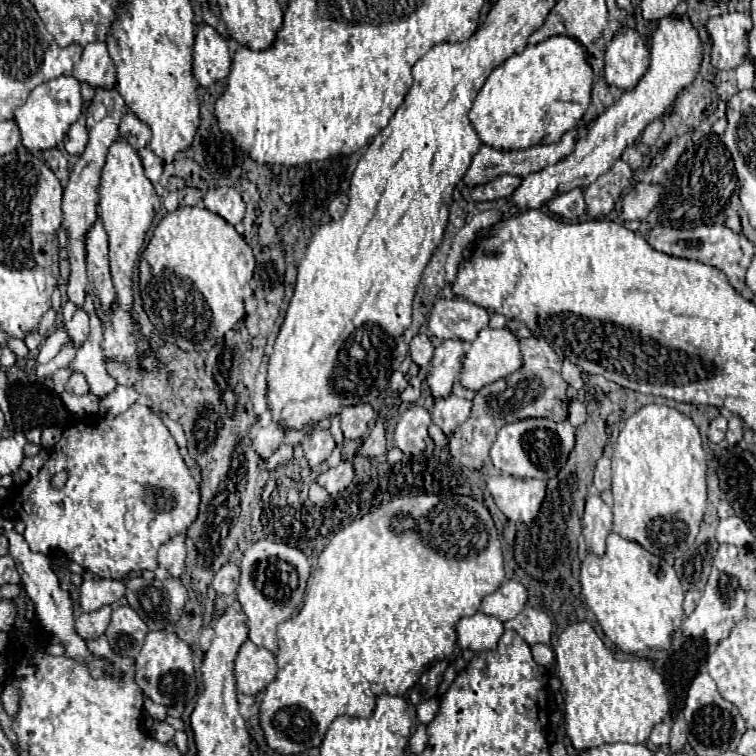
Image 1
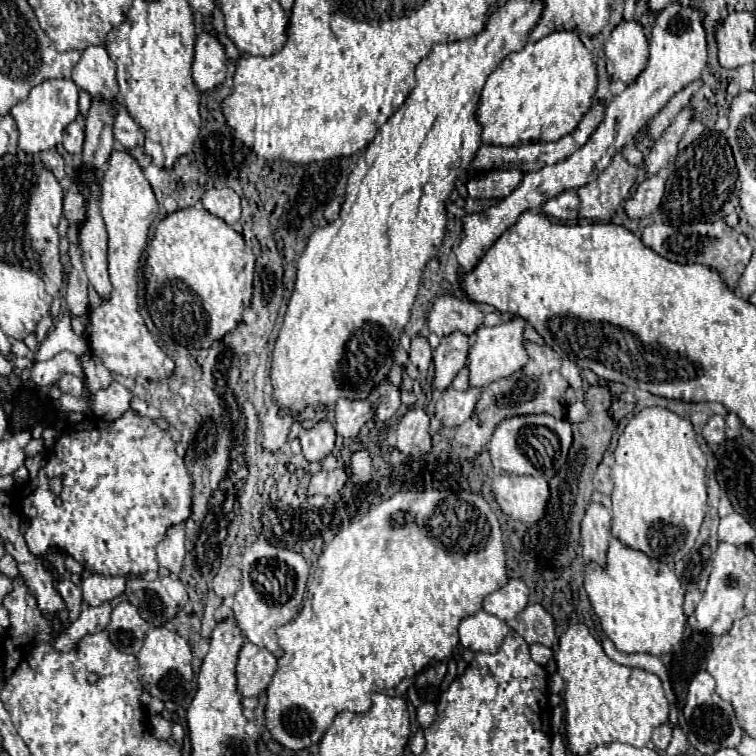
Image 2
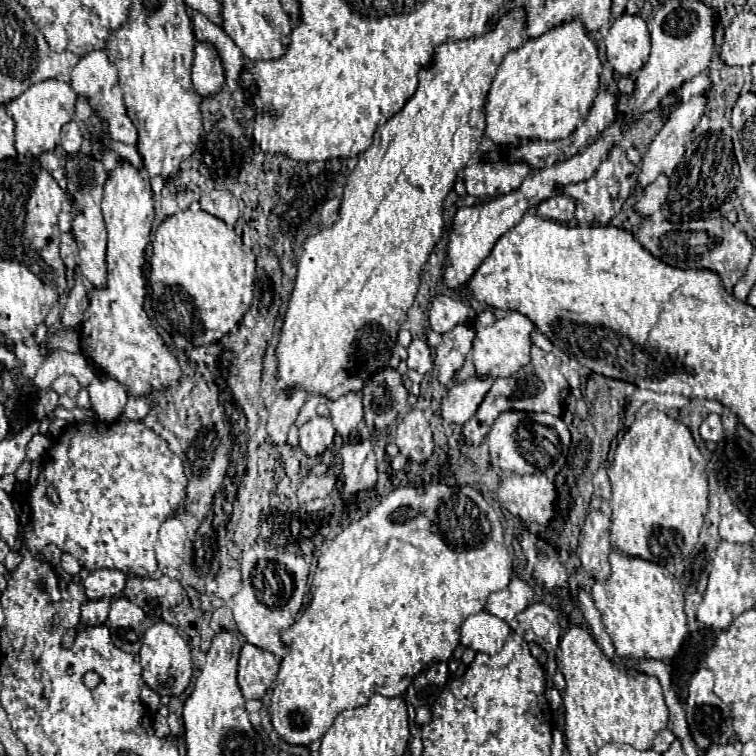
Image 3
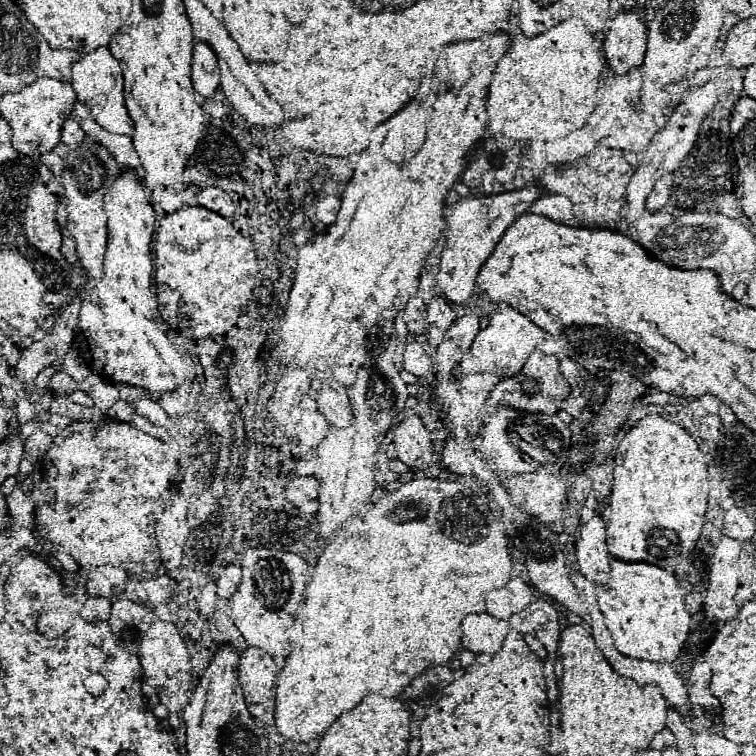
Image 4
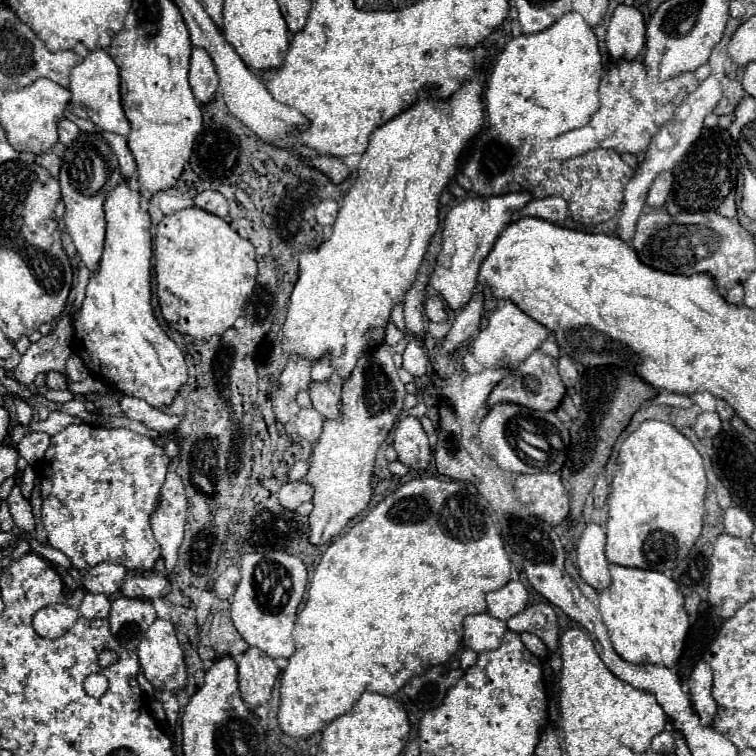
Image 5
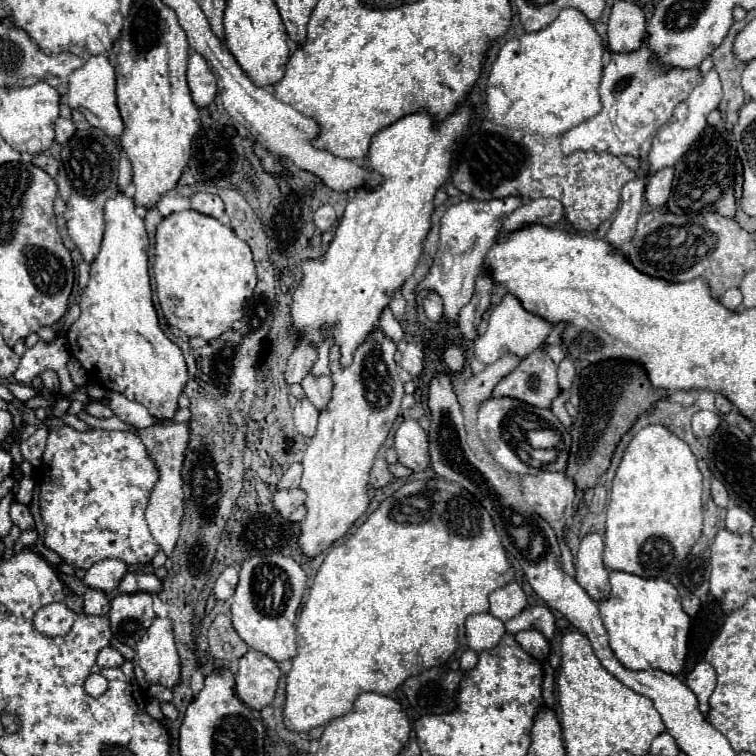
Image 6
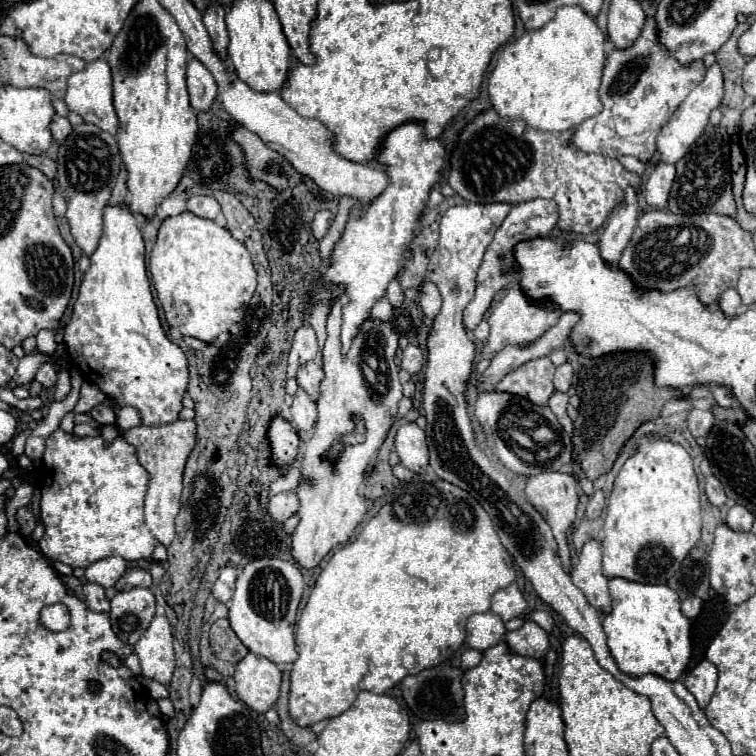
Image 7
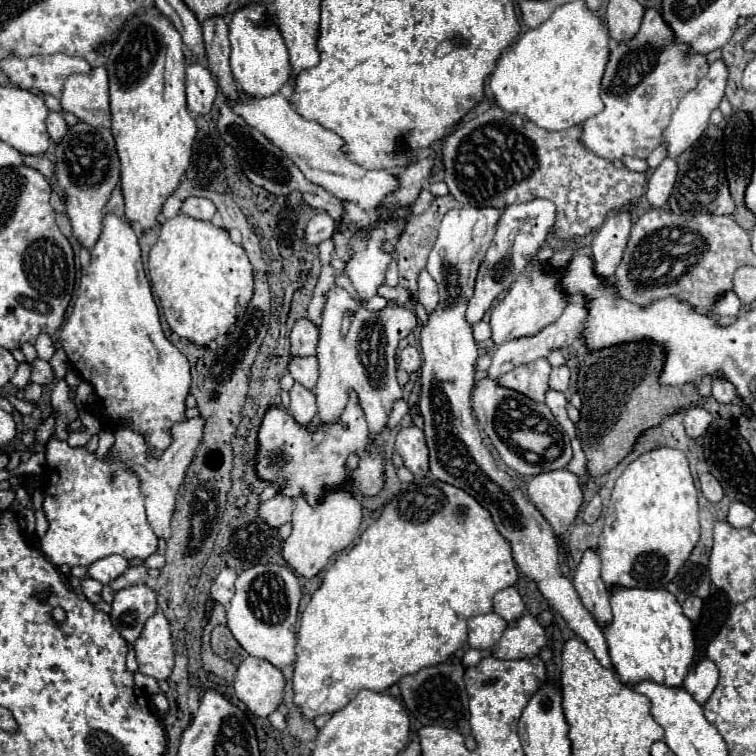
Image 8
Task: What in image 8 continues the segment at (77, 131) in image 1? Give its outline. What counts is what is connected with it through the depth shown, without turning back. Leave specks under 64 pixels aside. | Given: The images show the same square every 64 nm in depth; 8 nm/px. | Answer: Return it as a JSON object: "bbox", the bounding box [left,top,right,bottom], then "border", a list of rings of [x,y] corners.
{"bbox":[48,112,68,142],"border":[[[50,112],[50,116],[48,116],[48,134],[50,134],[50,138],[54,142],[60,142],[66,132],[68,132],[68,124],[64,122],[62,114]]]}

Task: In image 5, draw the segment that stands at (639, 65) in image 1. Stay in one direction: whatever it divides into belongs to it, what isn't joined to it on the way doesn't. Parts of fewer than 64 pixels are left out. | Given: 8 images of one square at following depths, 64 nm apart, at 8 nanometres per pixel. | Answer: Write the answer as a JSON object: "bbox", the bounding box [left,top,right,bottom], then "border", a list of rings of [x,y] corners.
{"bbox":[606,4,646,58],"border":[[[618,4],[612,20],[608,24],[606,34],[606,46],[612,58],[636,58],[640,56],[644,48],[644,34],[646,34],[646,22],[638,8]]]}

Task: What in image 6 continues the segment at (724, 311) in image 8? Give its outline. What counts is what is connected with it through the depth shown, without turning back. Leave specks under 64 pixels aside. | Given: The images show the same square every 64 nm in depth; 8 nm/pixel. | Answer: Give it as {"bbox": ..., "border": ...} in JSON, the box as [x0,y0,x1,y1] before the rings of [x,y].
{"bbox":[720,288,740,310],"border":[[[730,288],[730,290],[720,298],[720,302],[722,302],[726,308],[730,308],[730,310],[738,310],[738,308],[740,308],[740,290],[738,290],[738,288]]]}

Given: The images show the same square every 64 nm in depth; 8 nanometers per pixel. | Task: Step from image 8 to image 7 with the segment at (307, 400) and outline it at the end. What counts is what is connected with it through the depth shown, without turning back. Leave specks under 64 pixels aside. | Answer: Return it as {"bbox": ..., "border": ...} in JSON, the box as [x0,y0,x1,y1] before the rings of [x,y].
{"bbox":[292,390,316,432],"border":[[[298,390],[292,404],[292,418],[300,432],[308,432],[316,424],[316,404],[306,396],[306,392]]]}

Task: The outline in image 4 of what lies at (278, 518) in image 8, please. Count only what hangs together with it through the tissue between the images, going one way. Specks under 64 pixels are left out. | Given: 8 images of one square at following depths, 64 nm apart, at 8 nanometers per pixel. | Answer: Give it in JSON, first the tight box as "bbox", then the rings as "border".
{"bbox":[284,476,322,506],"border":[[[300,476],[284,490],[284,496],[292,506],[300,506],[304,500],[318,498],[320,490],[322,486],[316,476]]]}

